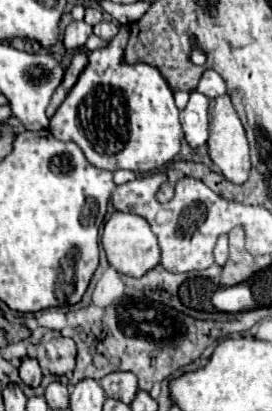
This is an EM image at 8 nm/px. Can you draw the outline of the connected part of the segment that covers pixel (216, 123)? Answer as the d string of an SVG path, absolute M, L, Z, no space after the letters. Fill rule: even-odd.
M221 95L211 99L209 103L209 157L211 161L221 169L221 175L231 181L231 183L245 183L249 179L251 171L250 147L247 137L245 137L245 129L237 117L237 111L231 105L229 95Z

